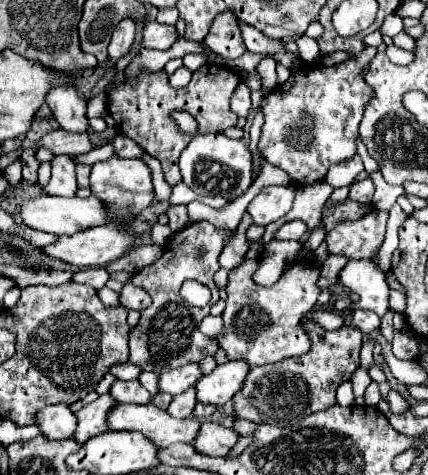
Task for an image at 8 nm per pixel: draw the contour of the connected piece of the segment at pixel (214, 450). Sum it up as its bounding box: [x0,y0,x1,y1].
[193,422,237,456]

